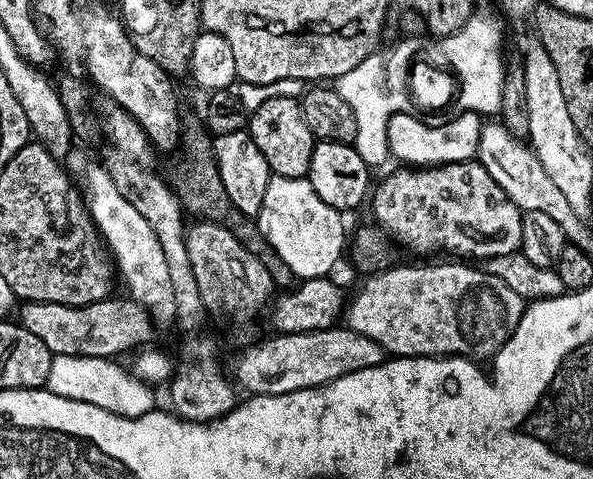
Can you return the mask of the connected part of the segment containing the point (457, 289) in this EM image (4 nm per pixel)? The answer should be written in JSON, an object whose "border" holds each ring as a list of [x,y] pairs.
{"border":[[[441,262],[438,266],[404,266],[404,264],[398,264],[391,266],[387,270],[378,270],[377,273],[368,275],[364,279],[365,282],[357,291],[353,294],[353,299],[348,299],[347,305],[343,310],[343,318],[346,322],[348,329],[359,332],[363,336],[367,336],[371,340],[375,340],[381,345],[382,350],[389,356],[400,356],[403,358],[443,358],[443,357],[475,357],[490,359],[494,357],[498,351],[501,350],[503,344],[507,341],[510,335],[513,334],[515,328],[518,326],[519,320],[522,318],[522,312],[525,307],[525,300],[507,287],[507,284],[503,283],[503,280],[499,280],[498,277],[491,276],[483,268],[471,268],[468,263],[465,262]]]}

